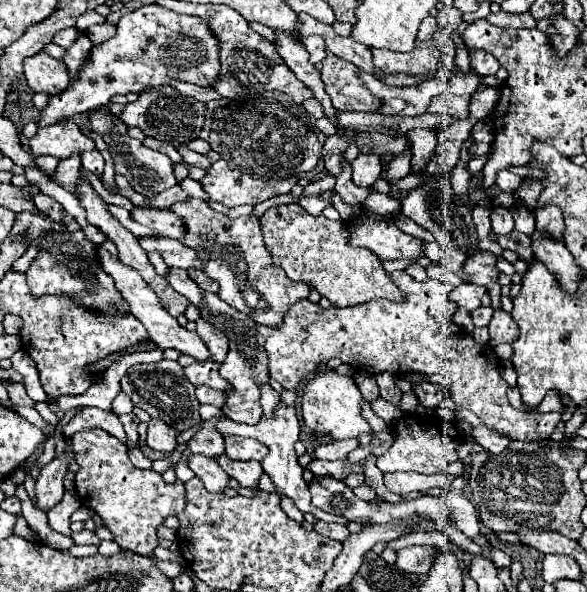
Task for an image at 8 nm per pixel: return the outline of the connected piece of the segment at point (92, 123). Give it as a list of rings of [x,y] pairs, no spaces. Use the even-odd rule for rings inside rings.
[[[105,106],[97,108],[95,112],[91,112],[89,116],[89,128],[99,134],[107,148],[109,148],[109,154],[113,158],[113,164],[115,164],[115,172],[125,176],[129,180],[129,184],[141,192],[141,194],[157,194],[169,186],[175,184],[175,176],[173,176],[173,162],[169,160],[169,156],[153,150],[153,148],[147,148],[141,140],[135,140],[127,134],[127,126],[125,122],[121,122],[115,114],[111,114]]]

